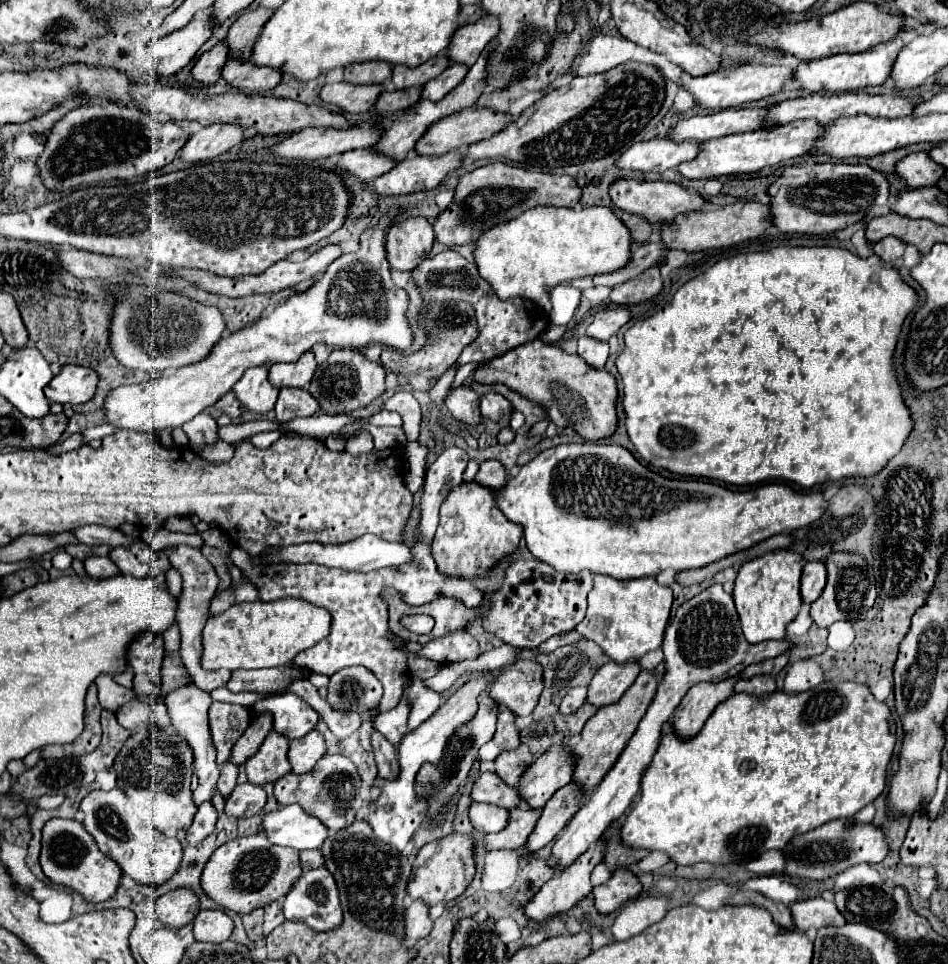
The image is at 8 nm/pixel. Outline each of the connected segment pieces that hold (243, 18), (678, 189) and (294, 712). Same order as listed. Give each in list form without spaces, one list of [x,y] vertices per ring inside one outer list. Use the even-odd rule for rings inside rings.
[[[252,9],[252,11],[244,11],[234,25],[230,27],[230,33],[226,37],[226,43],[230,45],[234,57],[238,59],[250,59],[252,51],[254,51],[254,43],[262,31],[262,27],[266,25],[266,21],[270,19],[274,11],[270,9]]]
[[[616,179],[610,187],[610,197],[612,203],[628,213],[640,215],[650,223],[662,223],[662,221],[672,221],[680,213],[688,211],[700,211],[700,207],[706,203],[696,191],[684,189],[678,183],[670,181],[636,181],[636,179]]]
[[[294,693],[270,695],[270,697],[254,703],[250,709],[252,709],[254,717],[264,715],[264,713],[272,715],[274,731],[288,739],[304,737],[308,731],[312,731],[316,727],[318,719],[320,719],[320,715],[314,709],[310,709],[310,705],[306,705],[306,701],[302,701]]]

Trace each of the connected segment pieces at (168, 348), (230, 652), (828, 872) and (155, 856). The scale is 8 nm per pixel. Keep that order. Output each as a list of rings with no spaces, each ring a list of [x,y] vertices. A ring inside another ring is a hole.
[[[110,283],[106,285],[106,291],[116,299],[110,315],[108,343],[114,357],[130,369],[156,371],[164,367],[162,363],[166,363],[166,367],[172,365],[174,369],[180,369],[202,361],[210,355],[226,329],[224,317],[216,307],[202,305],[164,287]]]
[[[284,597],[276,601],[256,601],[256,603],[234,603],[230,609],[226,609],[220,615],[210,615],[206,621],[206,627],[202,631],[202,669],[214,671],[214,669],[262,669],[262,667],[278,667],[268,663],[292,663],[294,657],[314,647],[318,641],[328,637],[330,633],[332,615],[324,607],[316,607],[304,599]]]
[[[852,819],[828,821],[822,827],[794,837],[784,849],[784,875],[802,881],[824,881],[860,863],[880,863],[888,855],[888,841],[884,831],[874,823],[854,823]]]
[[[120,789],[90,791],[80,803],[80,811],[86,815],[86,831],[100,845],[102,853],[114,859],[122,867],[122,873],[130,875],[136,883],[160,885],[174,875],[174,869],[178,869],[182,859],[182,847],[178,839],[166,837],[164,833],[142,825],[142,821],[132,815],[130,801]]]

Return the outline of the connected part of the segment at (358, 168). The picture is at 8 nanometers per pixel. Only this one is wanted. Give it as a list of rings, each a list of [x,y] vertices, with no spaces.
[[[370,147],[370,149],[352,149],[342,153],[336,167],[338,171],[356,175],[360,179],[376,179],[382,173],[388,173],[390,169],[394,169],[396,165],[398,161],[380,155]]]

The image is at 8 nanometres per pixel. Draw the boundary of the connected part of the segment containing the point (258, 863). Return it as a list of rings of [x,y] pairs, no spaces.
[[[256,833],[228,841],[216,849],[202,873],[202,889],[220,907],[244,915],[284,897],[290,883],[294,883],[300,875],[302,867],[298,851],[278,847],[270,843],[264,833]]]

